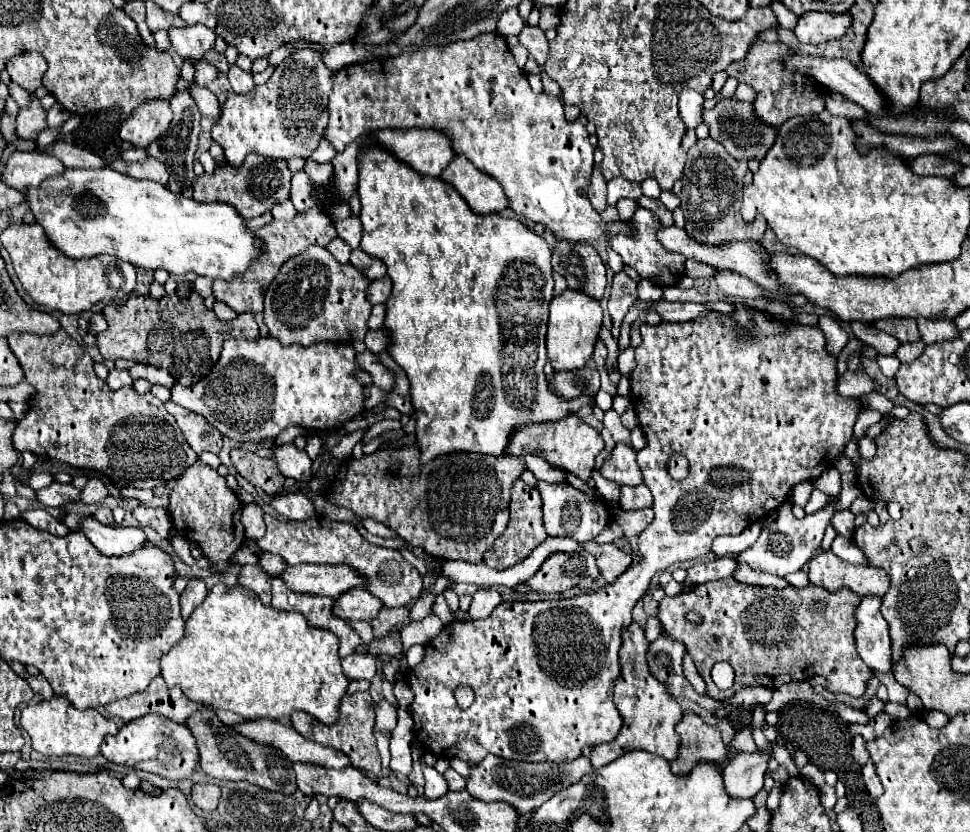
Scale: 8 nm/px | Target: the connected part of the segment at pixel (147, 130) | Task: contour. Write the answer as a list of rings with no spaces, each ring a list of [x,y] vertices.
[[[166,100],[146,102],[120,126],[120,138],[134,148],[146,148],[152,144],[170,124],[172,110]]]

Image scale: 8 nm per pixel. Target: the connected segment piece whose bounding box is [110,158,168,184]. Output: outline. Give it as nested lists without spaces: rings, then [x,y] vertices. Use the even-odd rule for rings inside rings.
[[[148,158],[142,164],[138,164],[138,162],[132,162],[130,164],[130,162],[118,160],[118,162],[112,162],[110,168],[118,170],[122,174],[128,174],[132,178],[146,178],[146,180],[154,180],[154,182],[160,182],[160,184],[166,184],[168,182],[168,170],[156,158]]]

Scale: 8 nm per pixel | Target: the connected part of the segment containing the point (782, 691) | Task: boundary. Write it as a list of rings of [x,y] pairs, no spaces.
[[[792,682],[788,686],[774,690],[772,700],[764,704],[764,708],[766,712],[776,712],[784,704],[794,702],[794,700],[810,700],[814,704],[826,704],[824,698],[820,694],[816,694],[808,682]]]

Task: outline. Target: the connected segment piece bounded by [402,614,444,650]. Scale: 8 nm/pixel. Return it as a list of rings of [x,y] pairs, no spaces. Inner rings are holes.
[[[428,614],[426,618],[418,620],[418,622],[410,622],[408,626],[402,628],[402,644],[404,650],[408,650],[408,646],[412,644],[424,644],[430,638],[434,638],[440,630],[442,630],[442,620],[436,614]]]

